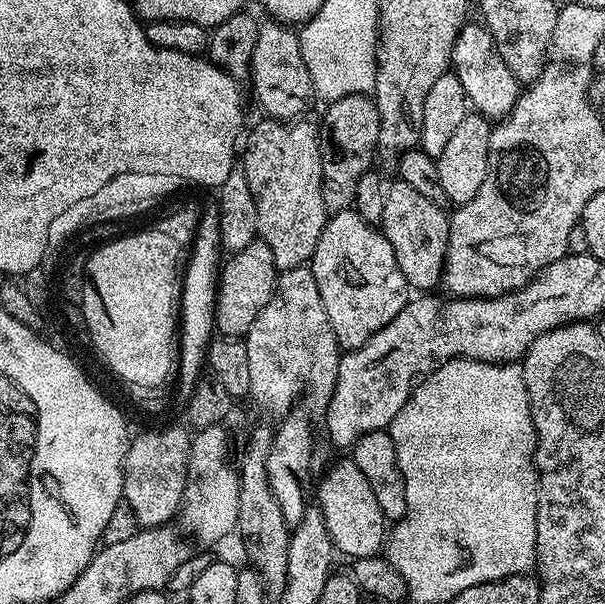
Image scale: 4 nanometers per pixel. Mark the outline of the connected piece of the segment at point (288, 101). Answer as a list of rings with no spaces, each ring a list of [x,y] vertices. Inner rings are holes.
[[[275,19],[265,22],[260,25],[258,39],[254,43],[250,82],[252,81],[252,89],[256,92],[257,103],[268,112],[265,114],[269,118],[292,119],[303,114],[300,112],[304,105],[314,101],[310,71],[306,71],[306,63],[302,60],[297,30]]]

